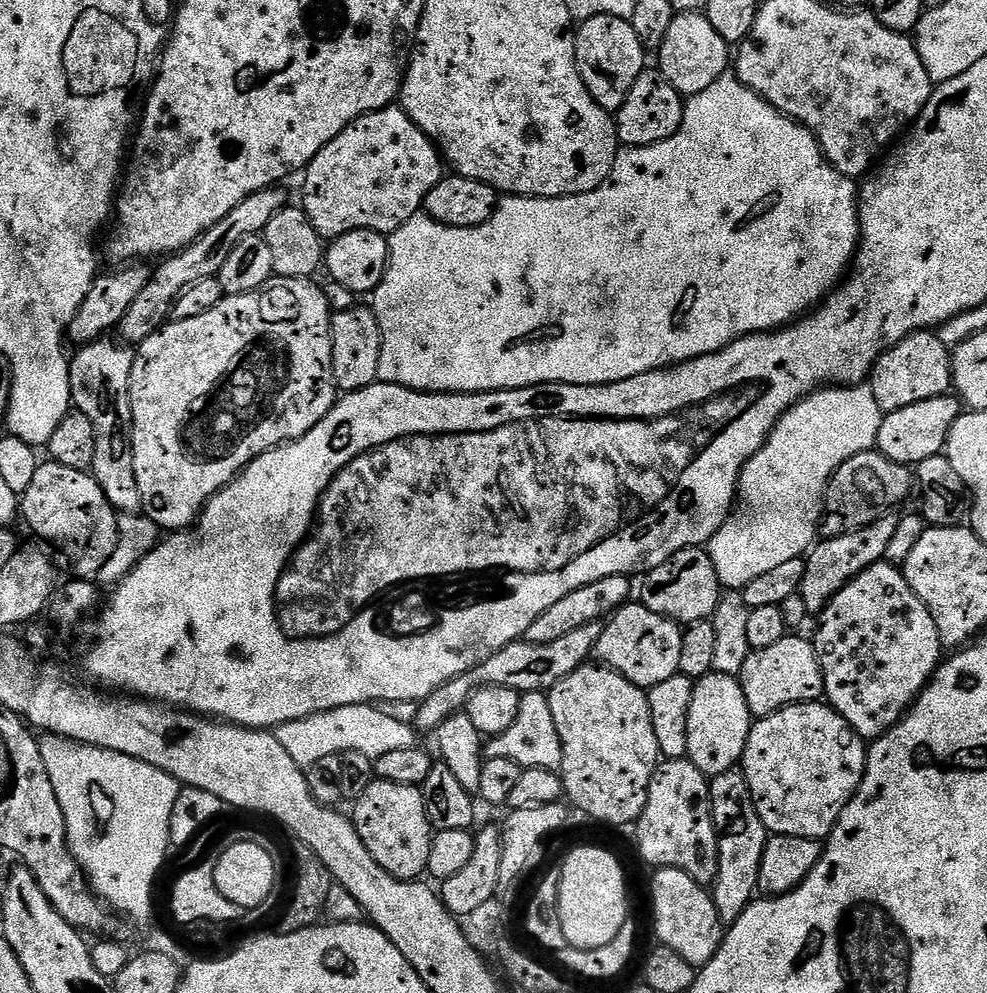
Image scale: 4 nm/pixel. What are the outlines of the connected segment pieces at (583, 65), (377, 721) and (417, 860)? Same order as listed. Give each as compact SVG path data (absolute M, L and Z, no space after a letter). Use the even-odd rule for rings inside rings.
M595 16L585 20L575 29L575 33L576 65L582 82L602 110L615 114L622 102L626 102L626 94L630 94L634 82L638 82L638 74L646 70L646 49L642 42L638 42L632 21L617 16Z
M355 704L315 712L306 718L280 725L278 735L286 754L290 754L296 765L305 770L314 766L314 762L320 761L321 758L340 756L346 752L366 754L366 758L375 761L390 750L417 747L417 729L409 721L408 725L396 716L387 716L380 708L383 707L376 704Z
M375 779L351 808L350 819L358 830L358 838L362 838L370 858L386 874L399 880L420 880L427 873L434 829L426 818L426 802L420 788Z

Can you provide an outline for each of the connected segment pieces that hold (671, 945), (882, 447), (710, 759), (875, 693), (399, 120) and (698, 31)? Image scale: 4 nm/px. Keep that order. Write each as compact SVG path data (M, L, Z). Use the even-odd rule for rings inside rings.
M661 868L652 876L652 916L656 919L656 936L663 947L675 950L686 962L697 966L709 964L724 942L726 925L718 918L712 893L690 874L677 868Z
M955 394L939 396L926 402L914 402L914 406L894 410L883 417L875 447L886 458L890 458L890 462L918 465L926 458L934 458L945 451L950 430L961 414L962 401Z
M713 670L707 676L703 676L692 685L692 697L690 698L690 718L688 719L688 754L686 759L702 774L709 778L733 771L743 761L746 742L750 738L750 730L754 723L754 717L750 706L746 706L746 694L742 694L742 686L735 675L727 676L721 670Z
M881 562L870 566L862 574L858 574L854 580L848 583L848 587L838 590L838 594L834 594L832 602L826 607L824 611L819 613L818 620L820 625L816 628L816 636L814 635L814 643L816 646L816 653L818 654L818 662L822 666L822 678L824 679L824 696L827 703L835 712L842 718L846 718L846 722L850 727L858 733L866 742L879 740L890 729L896 725L897 722L903 720L908 715L911 707L915 704L920 693L928 687L932 675L942 663L942 645L940 643L940 631L934 622L934 618L930 614L930 610L925 604L920 603L917 596L912 595L910 586L904 581L903 571L898 570L897 565L887 562Z
M389 106L377 112L368 112L365 116L359 116L351 126L346 130L342 130L342 134L338 134L338 138L334 138L322 150L318 150L316 157L308 163L308 167L303 169L302 172L302 177L304 176L304 201L302 201L302 207L304 213L310 218L314 230L318 230L318 234L328 242L335 240L337 236L346 234L350 230L374 230L375 232L391 234L406 222L410 222L410 218L418 215L424 207L424 200L430 194L430 190L434 190L434 186L438 186L438 182L444 179L445 175L446 164L442 159L441 149L437 148L427 134L404 113L403 108Z
M702 12L679 13L670 22L670 30L658 50L658 56L658 70L685 98L702 94L706 86L714 86L714 82L718 82L718 78L730 68L730 45L724 41L722 34L718 34L718 30L714 30L714 26L710 26L708 17Z

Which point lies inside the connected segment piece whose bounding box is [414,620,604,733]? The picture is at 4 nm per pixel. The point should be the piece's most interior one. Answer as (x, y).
(523, 667)

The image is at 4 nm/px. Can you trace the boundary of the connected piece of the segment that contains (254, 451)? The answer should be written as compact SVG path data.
M311 279L280 280L269 283L258 292L241 296L225 296L214 310L198 314L198 318L172 320L159 332L146 338L135 349L130 378L132 453L134 454L134 478L138 478L138 494L143 515L157 524L161 530L188 530L195 525L204 505L222 489L231 484L247 468L251 460L256 460L275 448L302 438L333 408L338 399L338 389L332 373L332 309L324 297L324 289Z

